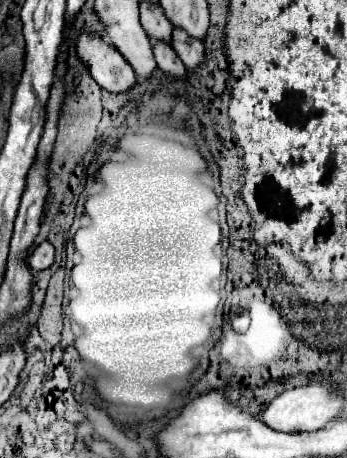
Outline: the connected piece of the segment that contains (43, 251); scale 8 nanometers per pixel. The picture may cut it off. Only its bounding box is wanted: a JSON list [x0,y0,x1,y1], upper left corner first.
[27,242,55,270]

